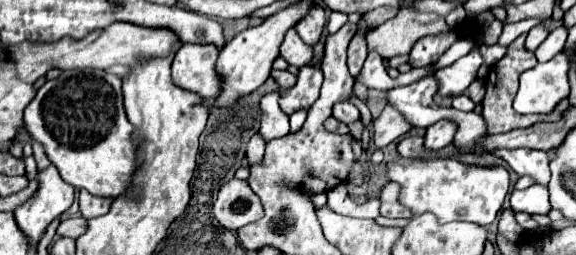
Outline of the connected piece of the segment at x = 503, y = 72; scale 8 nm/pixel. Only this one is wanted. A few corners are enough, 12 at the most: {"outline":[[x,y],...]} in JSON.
{"outline":[[526,35],[490,69],[482,101],[488,133],[544,121],[512,109],[518,77],[538,61]]}

